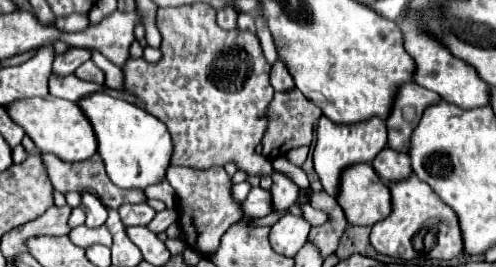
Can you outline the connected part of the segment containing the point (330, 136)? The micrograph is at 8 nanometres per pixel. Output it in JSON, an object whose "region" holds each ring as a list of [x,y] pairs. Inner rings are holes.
{"region":[[[327,117],[319,119],[317,125],[317,141],[313,149],[315,171],[323,183],[323,189],[331,195],[339,195],[341,173],[349,165],[357,163],[373,163],[373,159],[387,147],[387,129],[381,119],[371,119],[371,123],[355,123],[355,125],[335,125]]]}

